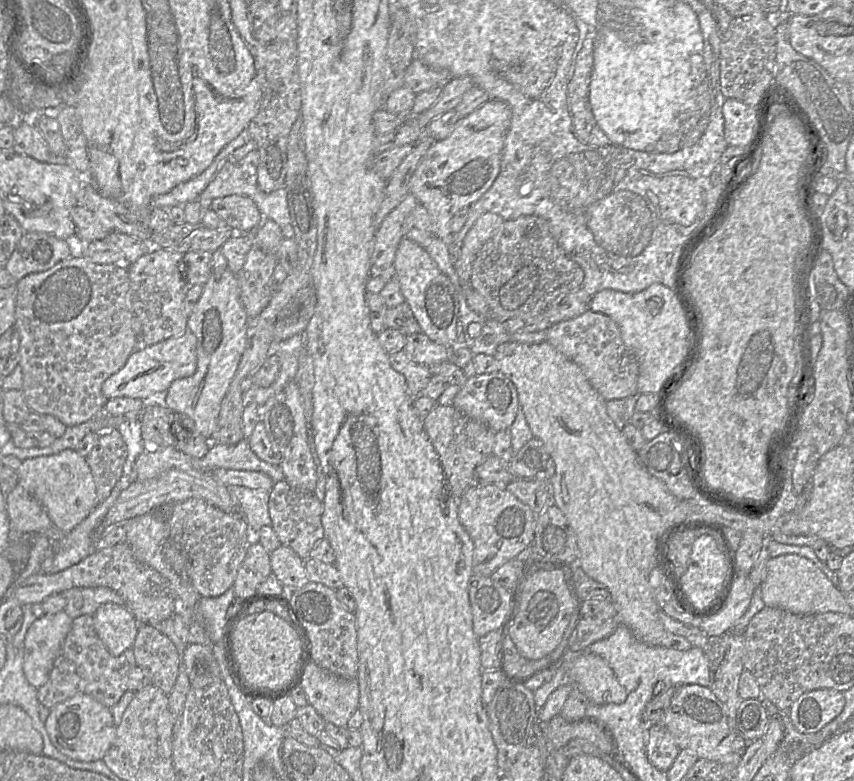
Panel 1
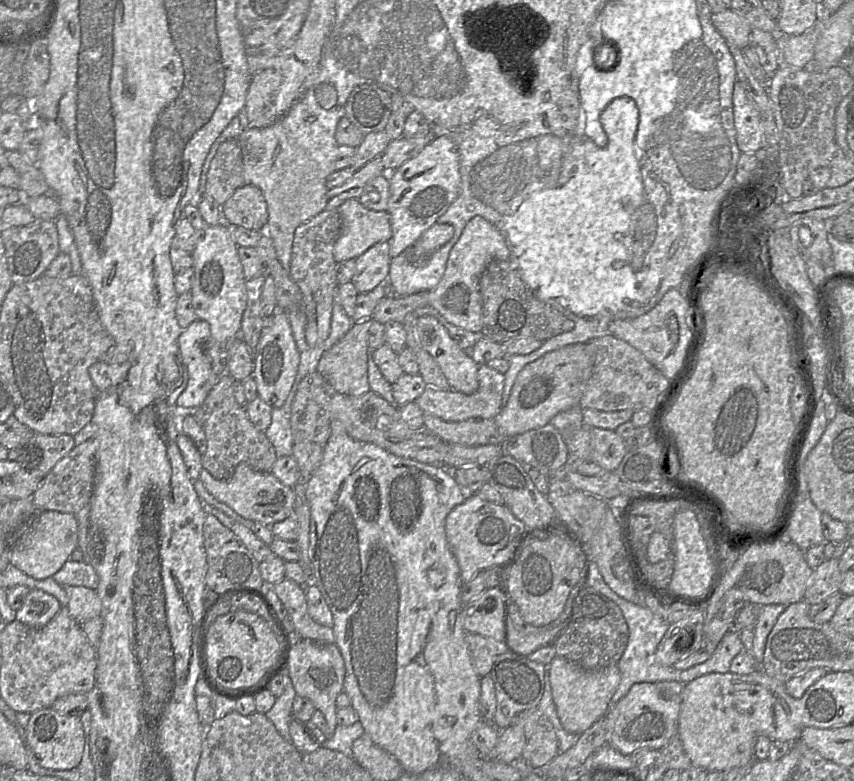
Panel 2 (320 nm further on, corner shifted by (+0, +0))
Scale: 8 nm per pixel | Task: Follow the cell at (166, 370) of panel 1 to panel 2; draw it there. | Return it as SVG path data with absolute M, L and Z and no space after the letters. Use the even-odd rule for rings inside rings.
M197 319L178 338L178 346L182 361L187 369L188 380L185 390L177 398L177 406L197 409L205 401L212 388L222 376L229 375L226 371L226 349L217 342L210 331L208 322Z

